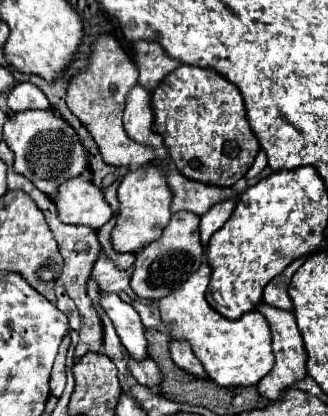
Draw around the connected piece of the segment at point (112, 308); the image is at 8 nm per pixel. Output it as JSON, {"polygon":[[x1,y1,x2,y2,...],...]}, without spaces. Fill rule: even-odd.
{"polygon":[[103,294,101,306,111,318,123,346,127,348,129,356,135,360,145,360,149,358,147,354,147,338,145,338,145,326,141,324,139,314,135,308,127,302,123,302,115,294]]}

